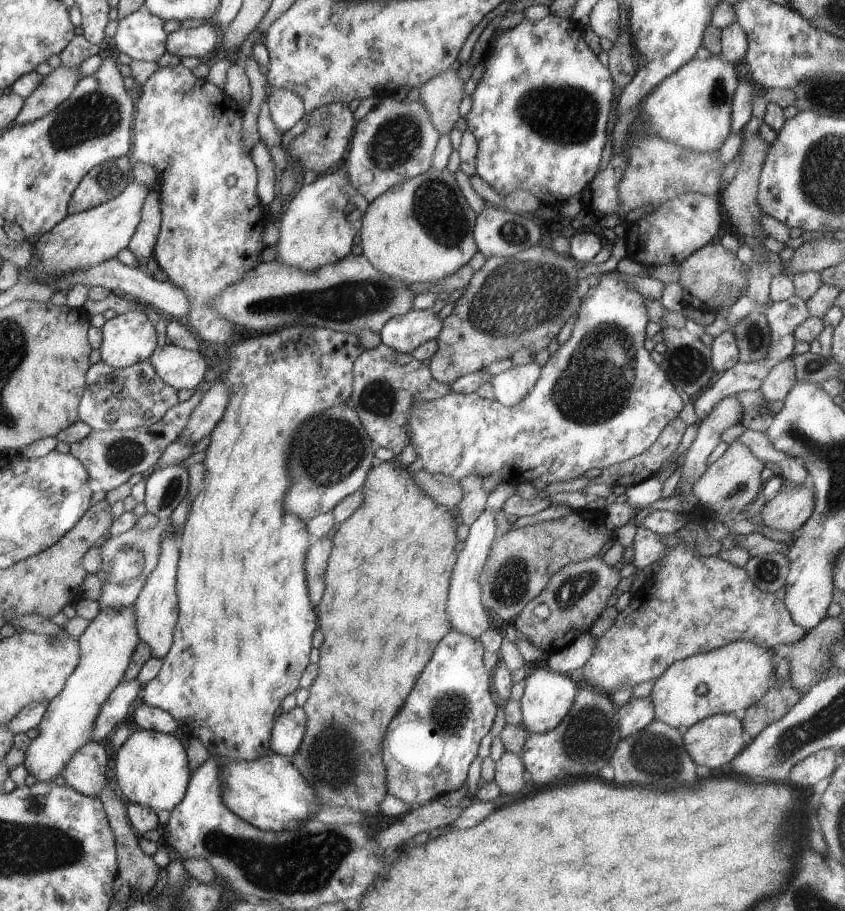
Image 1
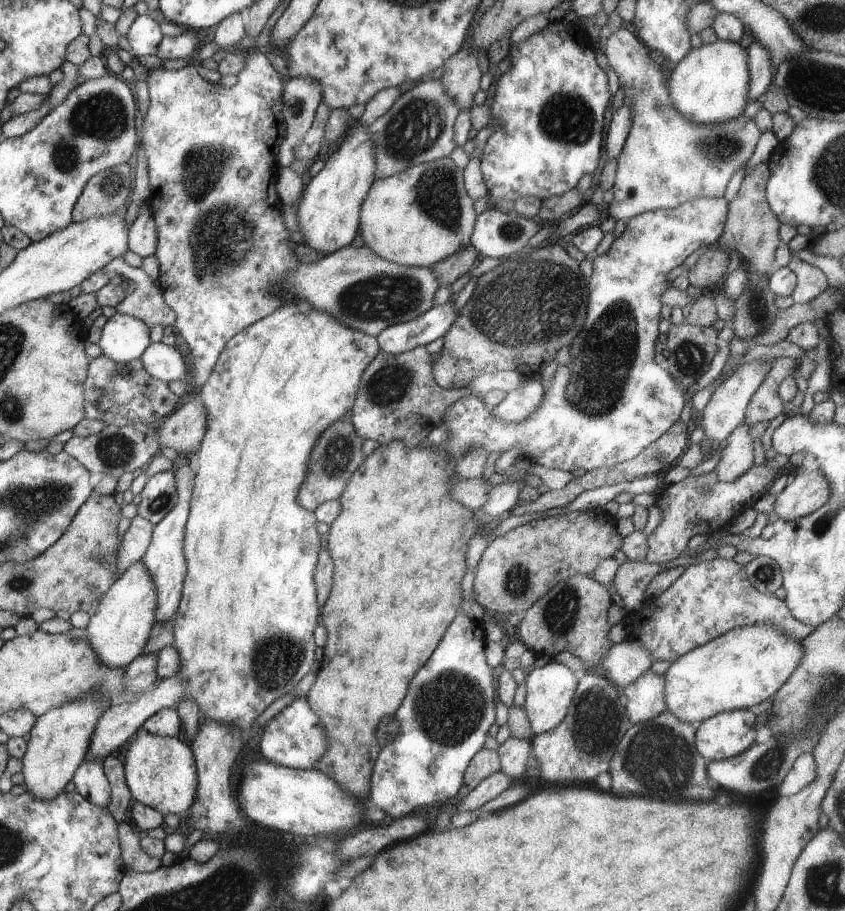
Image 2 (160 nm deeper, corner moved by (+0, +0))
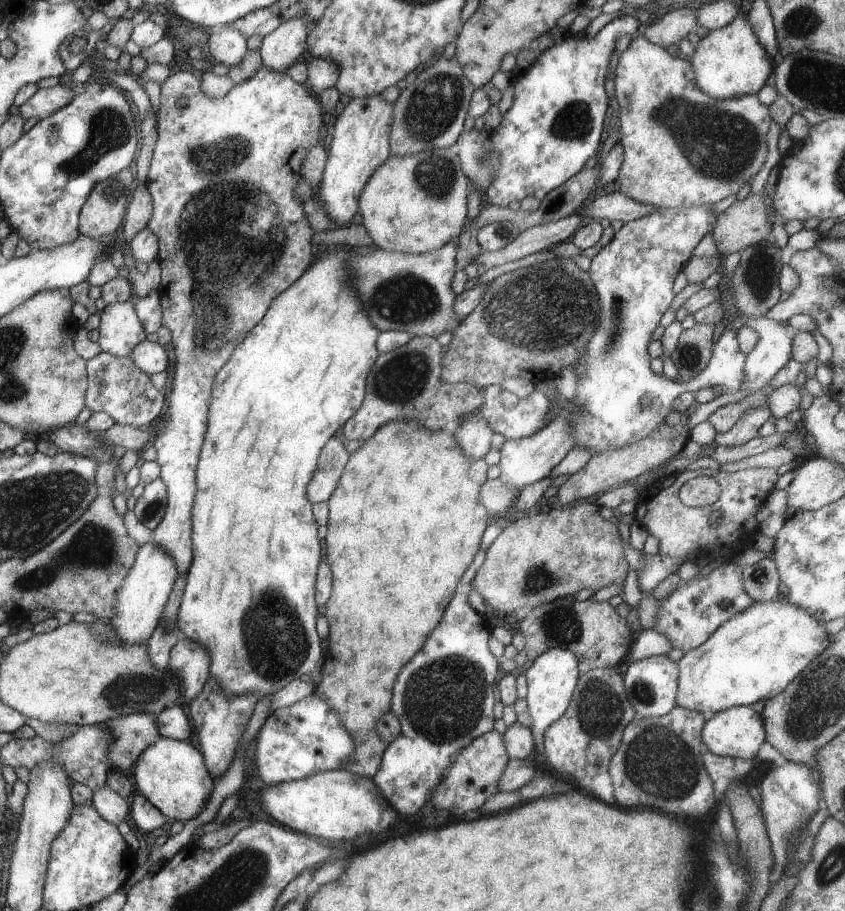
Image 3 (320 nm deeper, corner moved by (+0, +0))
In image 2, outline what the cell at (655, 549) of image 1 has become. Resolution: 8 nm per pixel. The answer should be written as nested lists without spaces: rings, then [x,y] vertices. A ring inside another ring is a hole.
[[[754,465],[744,475],[739,476],[732,482],[718,481],[715,469],[708,473],[702,473],[696,477],[686,477],[682,481],[675,484],[664,484],[663,487],[658,488],[653,494],[656,496],[655,505],[662,511],[662,520],[656,527],[656,530],[651,535],[647,535],[647,543],[649,549],[647,550],[646,562],[656,562],[666,564],[670,560],[674,560],[679,556],[686,555],[686,549],[689,545],[694,545],[698,541],[698,534],[719,533],[724,531],[735,518],[746,511],[748,508],[768,493],[770,486],[778,477],[777,465]]]

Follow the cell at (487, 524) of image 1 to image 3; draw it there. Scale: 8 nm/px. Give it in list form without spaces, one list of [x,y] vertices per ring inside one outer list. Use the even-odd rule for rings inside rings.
[[[561,413],[533,436],[506,440],[501,449],[499,464],[501,471],[498,478],[503,479],[510,488],[519,491],[526,485],[547,478],[550,472],[564,460],[568,452],[575,448],[572,436],[574,434],[570,432],[570,424],[568,424],[566,416]]]

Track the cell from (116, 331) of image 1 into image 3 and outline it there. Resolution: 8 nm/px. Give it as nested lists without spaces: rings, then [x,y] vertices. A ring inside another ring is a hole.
[[[131,300],[106,306],[100,313],[97,330],[101,352],[118,357],[129,357],[130,352],[146,342],[147,337]]]

